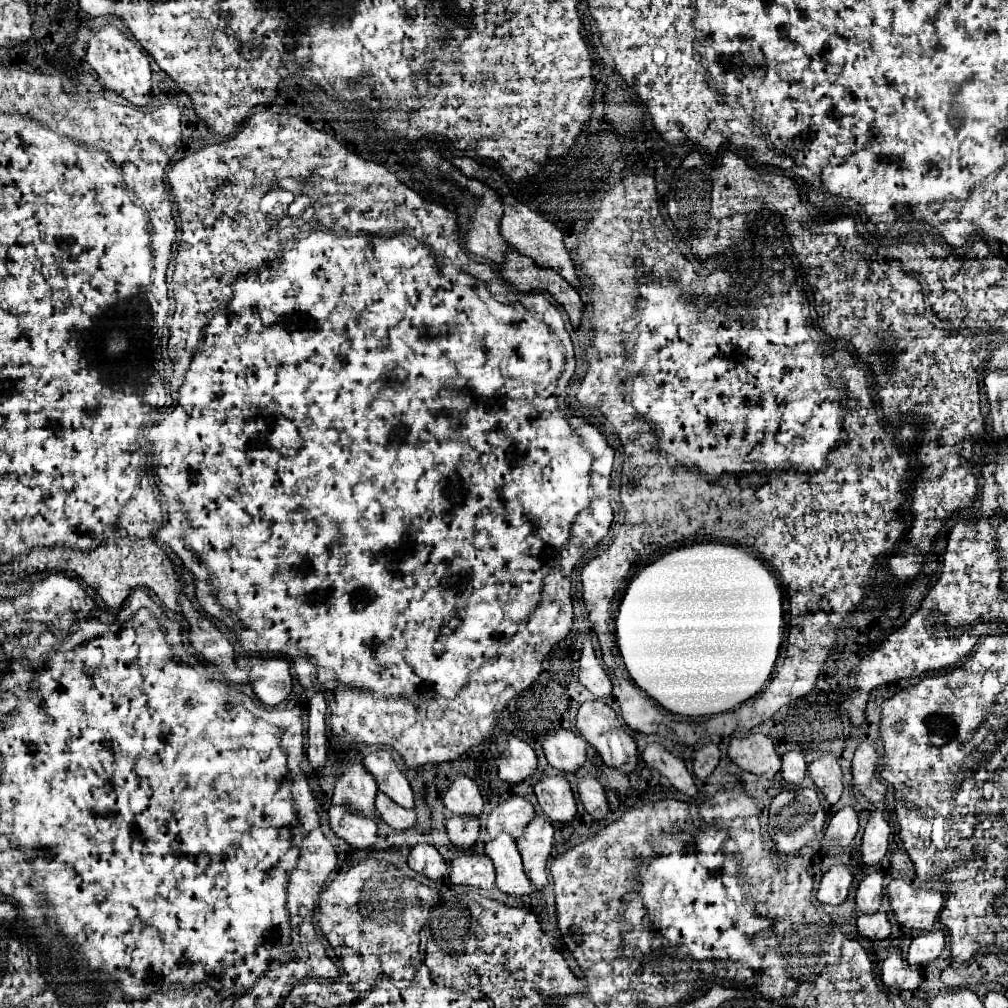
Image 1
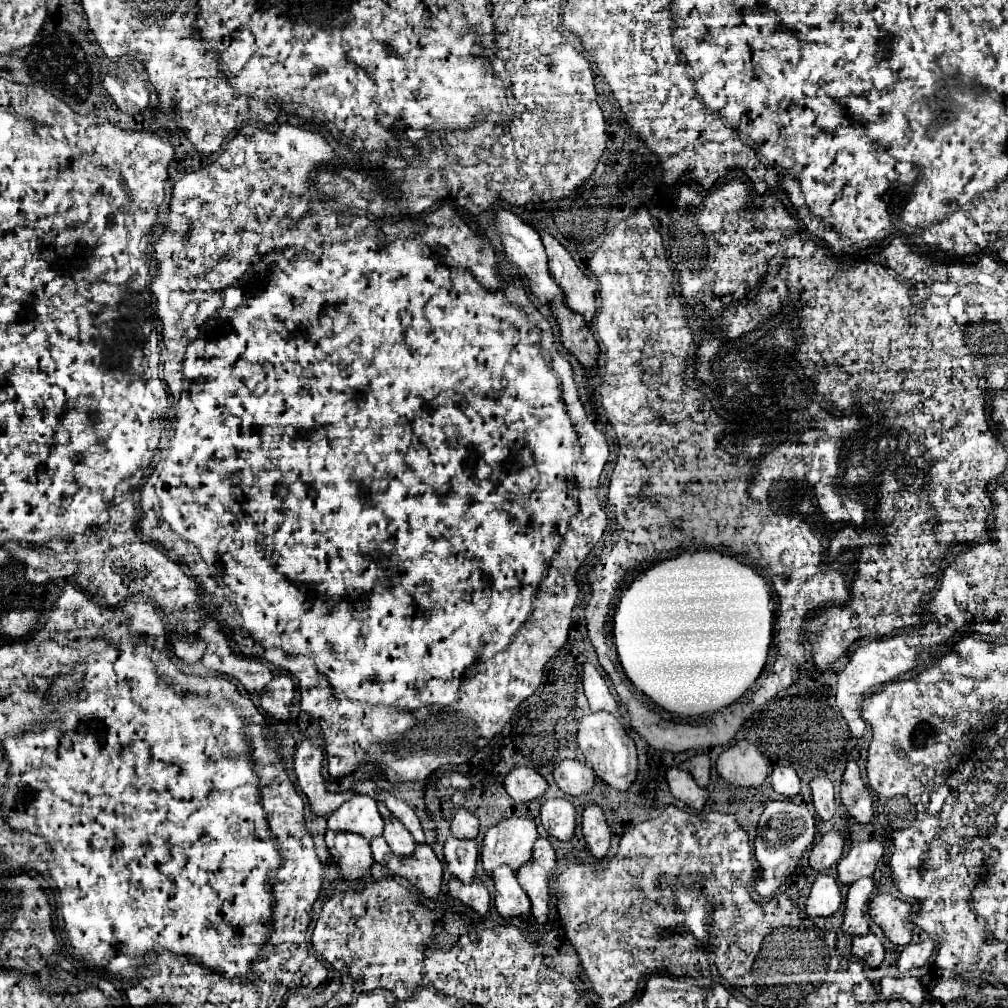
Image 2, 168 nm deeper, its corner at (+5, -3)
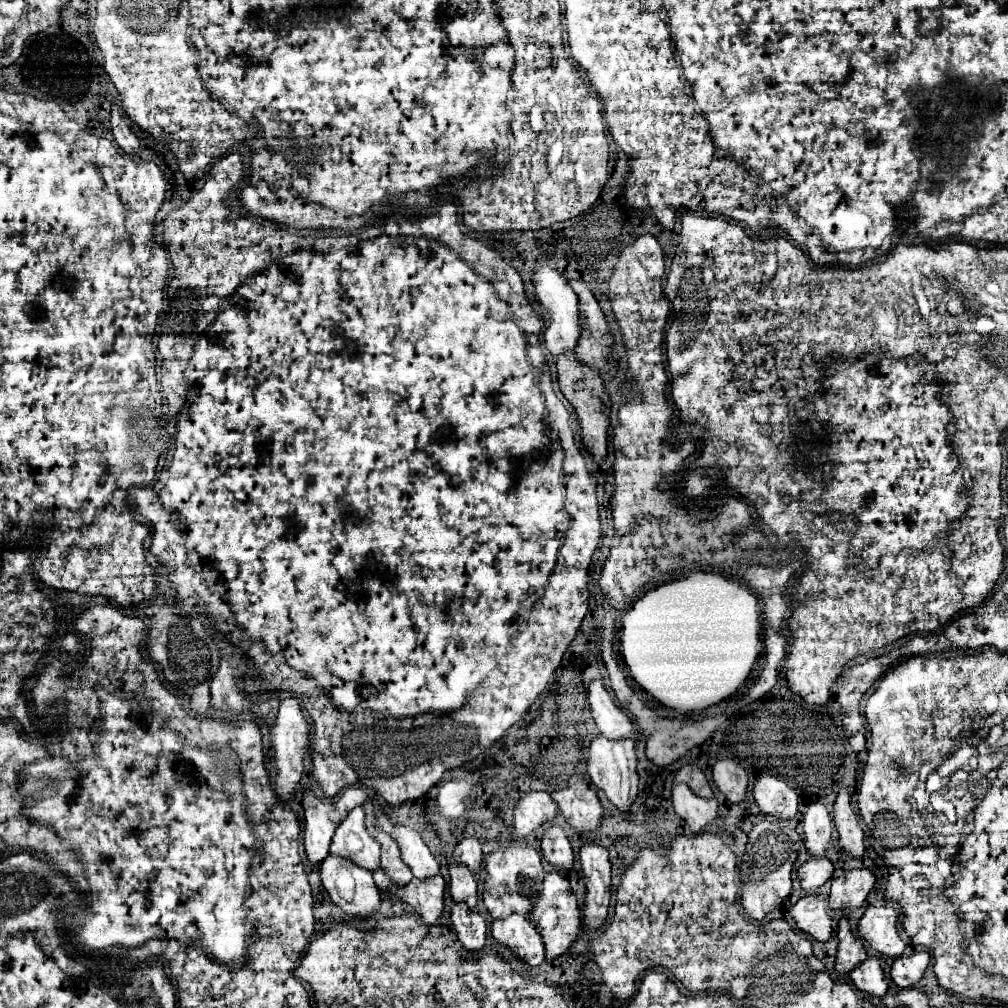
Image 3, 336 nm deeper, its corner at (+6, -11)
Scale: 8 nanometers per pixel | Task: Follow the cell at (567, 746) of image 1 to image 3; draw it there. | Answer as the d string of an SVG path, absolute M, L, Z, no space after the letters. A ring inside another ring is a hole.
M577 782L573 786L553 792L551 798L557 802L559 810L575 828L575 832L581 834L597 830L603 816L603 808L593 788L589 788L583 782Z

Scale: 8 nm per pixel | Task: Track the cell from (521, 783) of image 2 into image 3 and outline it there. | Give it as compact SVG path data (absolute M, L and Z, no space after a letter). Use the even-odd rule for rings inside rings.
M527 792L515 804L515 830L519 836L531 834L557 814L557 804L547 792Z

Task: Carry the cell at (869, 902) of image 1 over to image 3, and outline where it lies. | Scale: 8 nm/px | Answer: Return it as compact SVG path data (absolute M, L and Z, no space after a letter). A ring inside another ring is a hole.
M843 916L839 920L837 938L839 938L839 952L837 952L835 974L847 974L849 970L853 970L859 964L859 960L865 960L865 956L867 956L865 944L851 930L851 924L849 924L849 918L847 916Z

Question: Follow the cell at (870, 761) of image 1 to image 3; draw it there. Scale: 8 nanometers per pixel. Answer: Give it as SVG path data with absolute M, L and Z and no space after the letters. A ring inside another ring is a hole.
M843 788L837 796L835 808L833 808L833 822L839 832L839 842L841 846L853 854L855 858L863 856L865 844L863 844L863 828L861 828L861 816L857 814L851 798L851 790Z

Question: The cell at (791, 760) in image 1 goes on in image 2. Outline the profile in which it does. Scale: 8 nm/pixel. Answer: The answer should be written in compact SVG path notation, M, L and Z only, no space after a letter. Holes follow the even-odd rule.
M776 766L770 774L770 786L776 794L794 798L800 792L800 778L792 766Z

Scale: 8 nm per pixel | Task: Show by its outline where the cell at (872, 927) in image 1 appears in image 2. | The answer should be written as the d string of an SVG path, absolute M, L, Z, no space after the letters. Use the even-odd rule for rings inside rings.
M874 934L866 936L854 936L852 940L852 956L866 962L870 968L878 968L884 960L884 946Z

